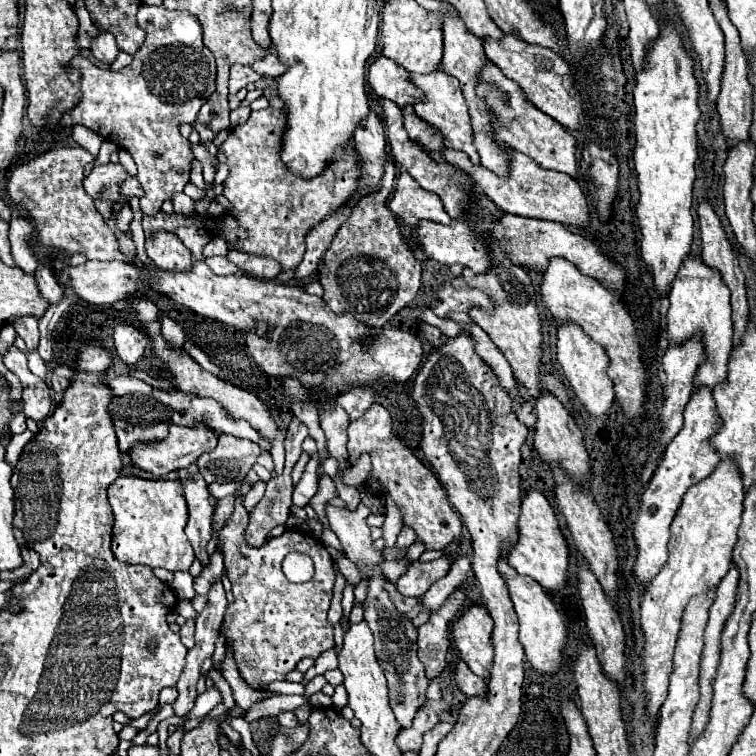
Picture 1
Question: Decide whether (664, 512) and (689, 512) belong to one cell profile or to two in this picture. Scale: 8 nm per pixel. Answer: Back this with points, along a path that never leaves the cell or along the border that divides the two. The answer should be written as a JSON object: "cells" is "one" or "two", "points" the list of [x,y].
{"cells":"two","points":[[662,567],[668,560],[670,527],[682,504],[684,495],[689,491],[690,487],[711,475],[718,466]]}

